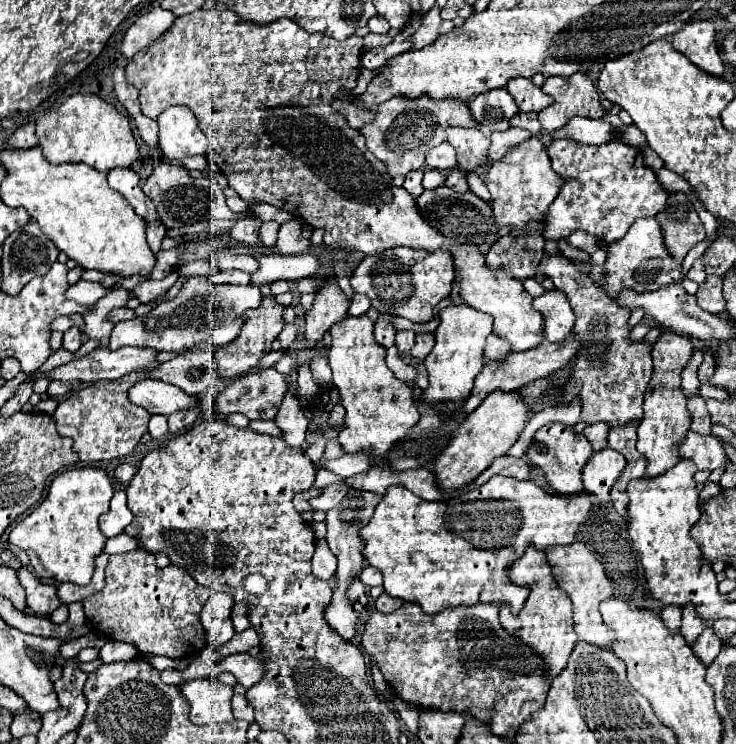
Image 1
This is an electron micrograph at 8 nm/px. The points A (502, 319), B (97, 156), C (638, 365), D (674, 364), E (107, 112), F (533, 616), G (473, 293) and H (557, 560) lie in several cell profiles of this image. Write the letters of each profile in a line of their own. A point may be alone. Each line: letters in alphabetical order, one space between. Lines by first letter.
A G
B E
C
D
F
H

